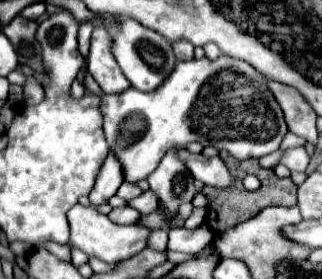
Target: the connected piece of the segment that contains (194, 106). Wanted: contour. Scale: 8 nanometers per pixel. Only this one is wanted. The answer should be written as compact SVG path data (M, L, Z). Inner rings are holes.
M221 55L215 61L203 57L177 63L171 71L171 77L167 77L167 81L163 81L163 85L155 89L155 93L143 93L133 87L119 95L103 93L99 109L105 119L103 129L109 149L119 157L125 171L125 181L129 183L137 183L139 179L145 179L151 171L155 171L167 151L175 147L187 147L193 141L225 149L237 161L245 161L277 151L287 133L283 111L275 101L273 93L269 91L269 79L257 73L257 69L253 69L249 63L227 55Z

